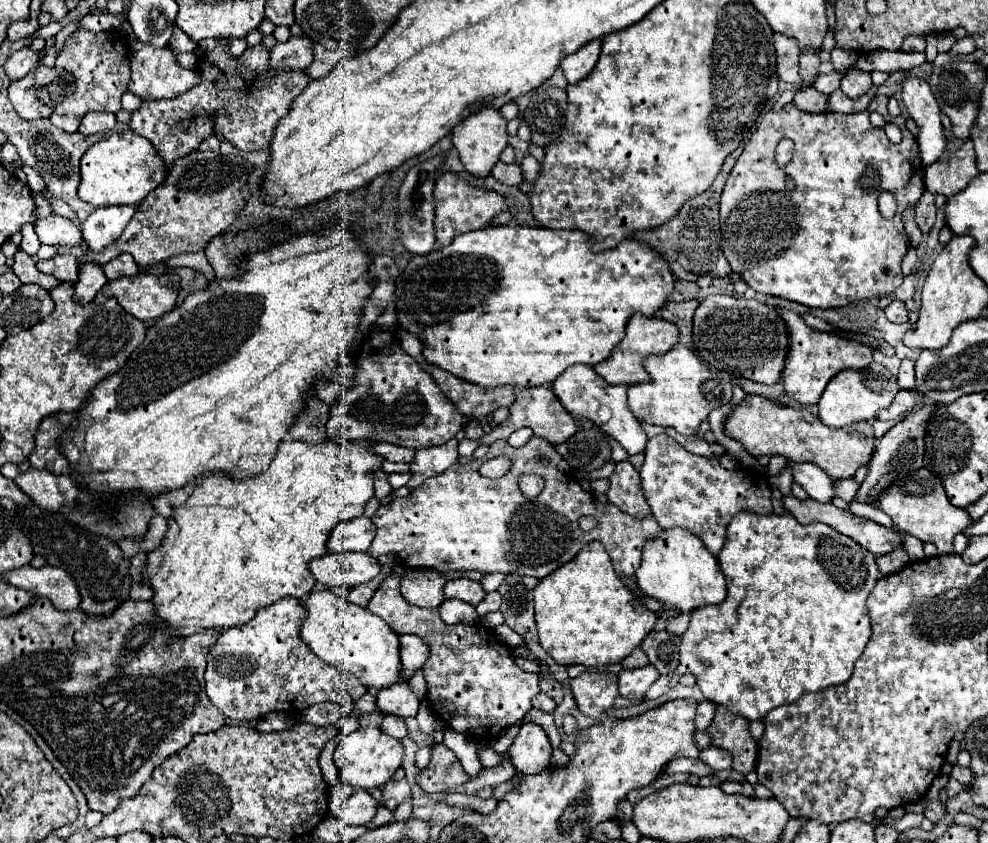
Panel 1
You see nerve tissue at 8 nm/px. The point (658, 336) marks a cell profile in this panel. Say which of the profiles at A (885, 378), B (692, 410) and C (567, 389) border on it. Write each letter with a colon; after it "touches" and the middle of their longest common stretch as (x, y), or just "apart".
A: apart
B: touches (646, 369)
C: touches (606, 380)

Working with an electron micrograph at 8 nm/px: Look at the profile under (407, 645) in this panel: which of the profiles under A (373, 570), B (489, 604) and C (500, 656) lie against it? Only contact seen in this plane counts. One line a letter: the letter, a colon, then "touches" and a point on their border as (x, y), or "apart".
A: apart
B: apart
C: touches (422, 640)

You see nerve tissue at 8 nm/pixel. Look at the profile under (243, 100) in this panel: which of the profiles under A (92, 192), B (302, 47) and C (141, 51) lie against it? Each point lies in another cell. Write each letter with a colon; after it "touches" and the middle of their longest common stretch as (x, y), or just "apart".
A: touches (152, 144)
B: touches (282, 71)
C: touches (179, 94)

